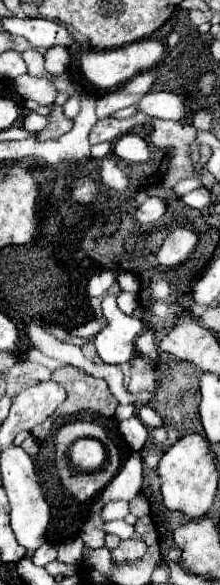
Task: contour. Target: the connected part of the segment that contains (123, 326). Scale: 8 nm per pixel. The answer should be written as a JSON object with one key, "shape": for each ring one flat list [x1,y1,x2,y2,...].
{"shape":[[106,295,102,301,106,327,96,335,96,349,104,363,122,365,134,355,134,343,144,331,144,323,122,313,116,305,116,295]]}

